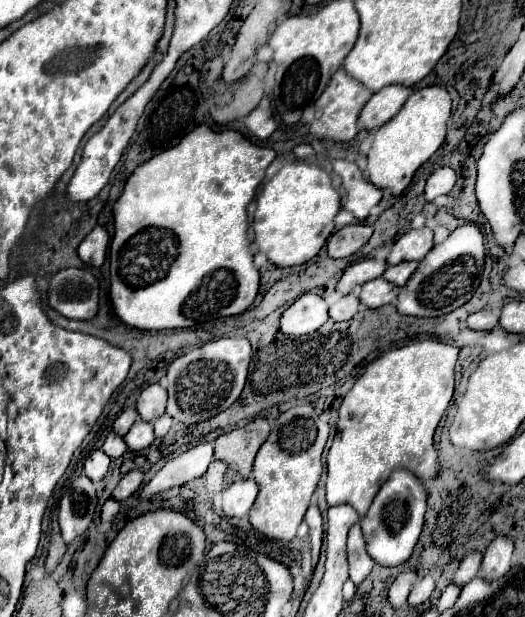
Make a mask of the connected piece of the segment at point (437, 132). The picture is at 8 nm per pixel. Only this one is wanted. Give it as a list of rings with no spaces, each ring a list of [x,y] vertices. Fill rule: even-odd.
[[[444,86],[416,90],[400,108],[400,112],[376,130],[374,144],[368,152],[368,180],[380,190],[390,190],[394,196],[398,196],[412,182],[414,172],[442,146],[450,108],[452,100]]]

